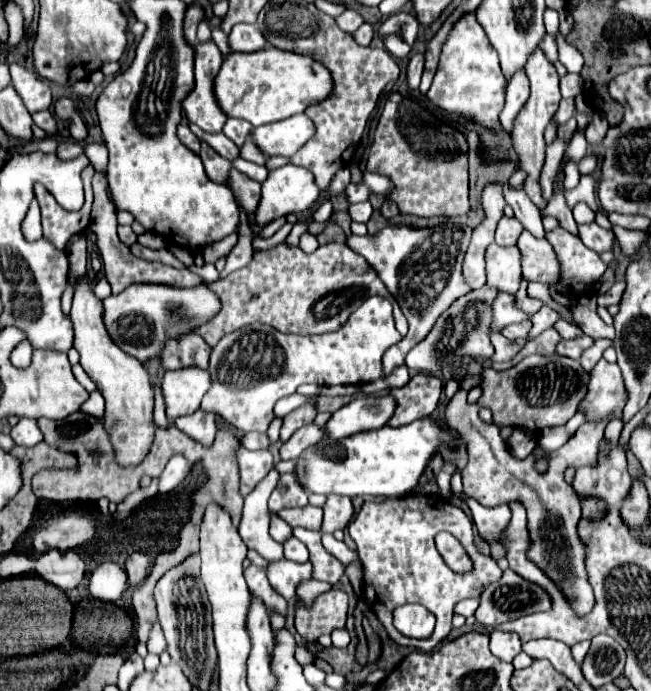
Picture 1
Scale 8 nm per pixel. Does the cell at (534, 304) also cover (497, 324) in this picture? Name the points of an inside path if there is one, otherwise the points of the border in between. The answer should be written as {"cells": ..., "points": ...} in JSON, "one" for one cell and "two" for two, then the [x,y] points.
{"cells":"two","points":[[514,294],[514,306],[523,311],[523,313],[526,313],[529,319]]}

